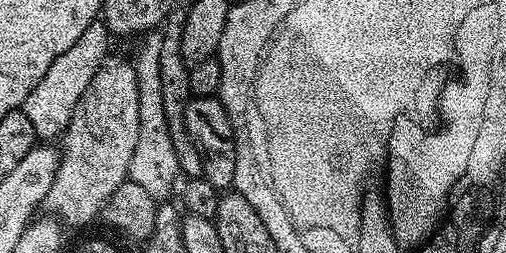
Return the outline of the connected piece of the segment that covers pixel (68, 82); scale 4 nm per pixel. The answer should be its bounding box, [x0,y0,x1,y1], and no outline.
[22,20,105,140]

